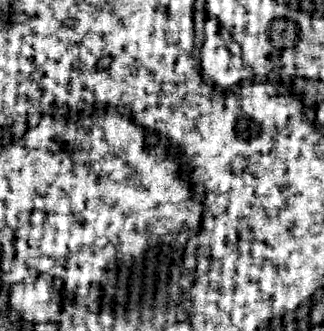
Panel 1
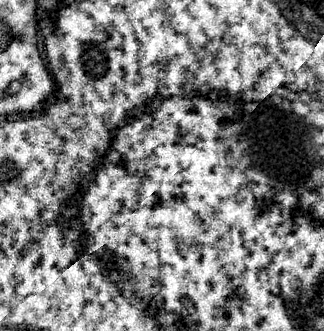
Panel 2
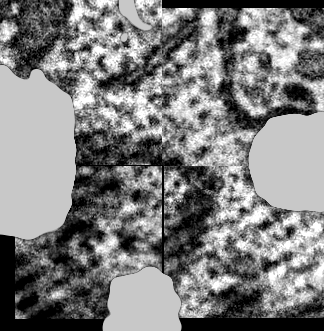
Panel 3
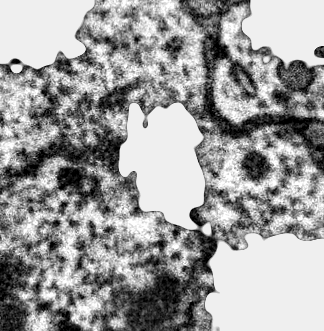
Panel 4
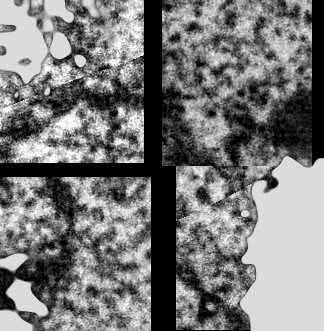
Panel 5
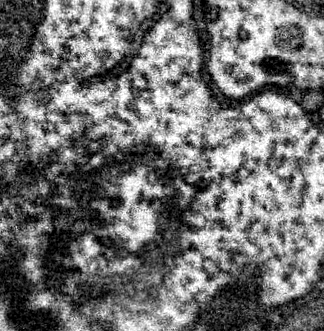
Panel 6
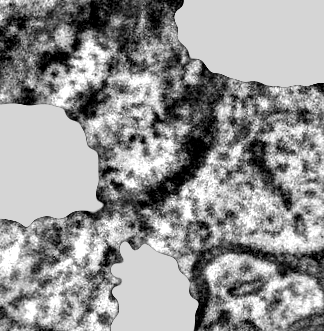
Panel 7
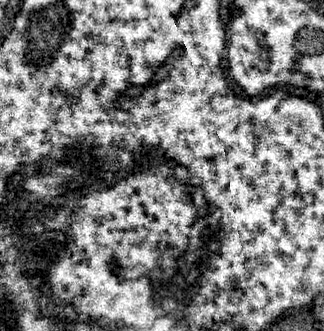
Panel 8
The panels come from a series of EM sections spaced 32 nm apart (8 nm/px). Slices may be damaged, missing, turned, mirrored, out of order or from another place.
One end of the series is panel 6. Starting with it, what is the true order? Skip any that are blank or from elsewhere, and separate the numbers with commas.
6, 3, 8, 7, 4, 1, 5, 2

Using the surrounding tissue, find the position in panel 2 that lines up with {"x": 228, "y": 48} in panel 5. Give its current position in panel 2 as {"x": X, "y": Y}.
{"x": 224, "y": 244}

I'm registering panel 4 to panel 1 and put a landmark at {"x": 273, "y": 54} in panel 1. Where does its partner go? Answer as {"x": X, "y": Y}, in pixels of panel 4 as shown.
{"x": 285, "y": 94}

